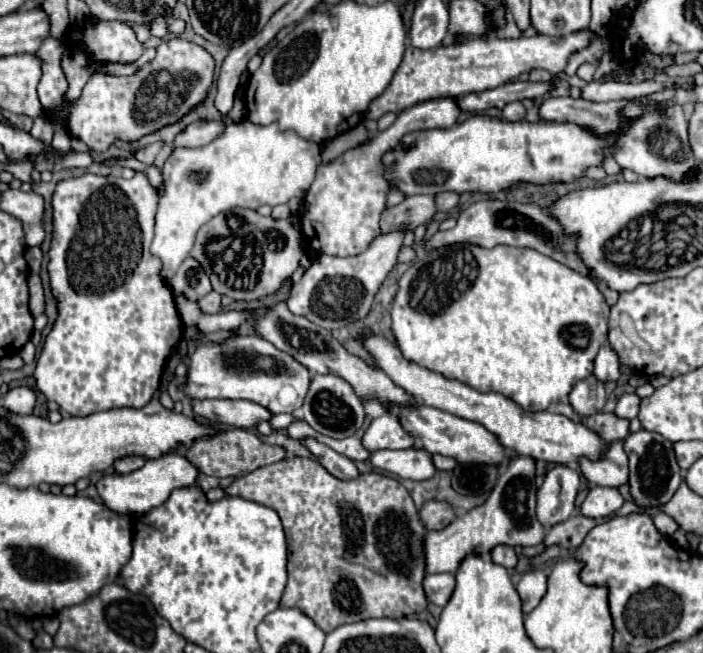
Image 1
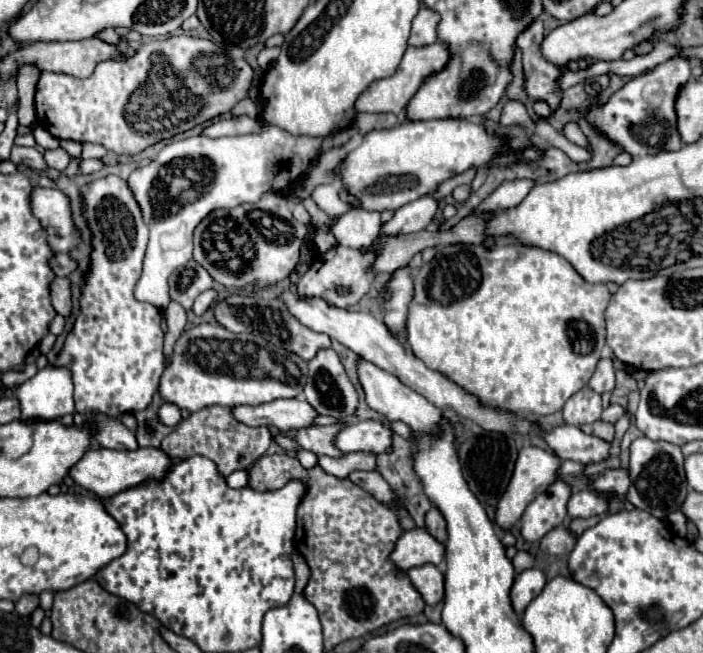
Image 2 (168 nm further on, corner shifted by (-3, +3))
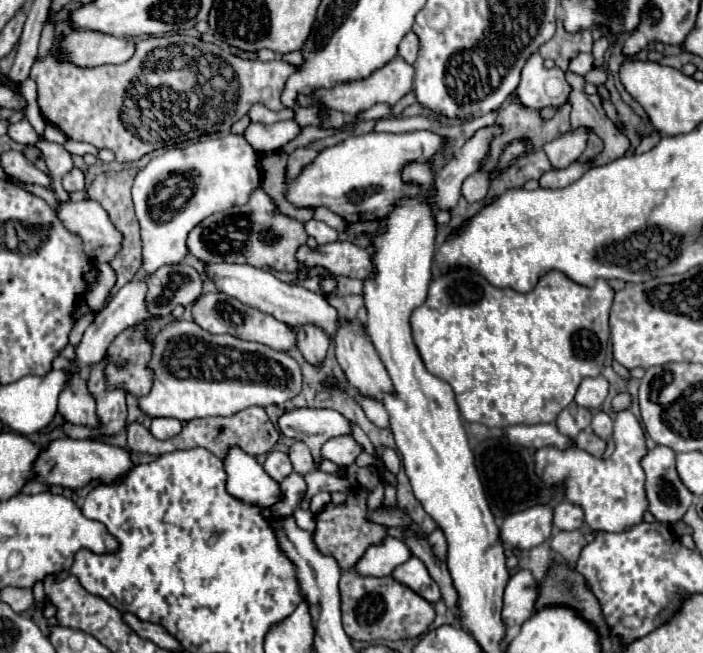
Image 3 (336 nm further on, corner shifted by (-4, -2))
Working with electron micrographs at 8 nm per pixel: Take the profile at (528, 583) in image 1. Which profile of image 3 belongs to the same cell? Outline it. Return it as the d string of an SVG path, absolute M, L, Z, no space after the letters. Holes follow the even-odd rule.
M530 570L516 572L504 590L504 622L514 628L522 626L536 608L536 578Z

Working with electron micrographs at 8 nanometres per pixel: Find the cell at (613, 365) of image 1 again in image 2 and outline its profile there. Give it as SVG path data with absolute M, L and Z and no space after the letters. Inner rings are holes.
M601 359L599 361L593 377L589 379L589 387L597 393L613 391L613 387L615 387L615 369L613 369L611 359Z

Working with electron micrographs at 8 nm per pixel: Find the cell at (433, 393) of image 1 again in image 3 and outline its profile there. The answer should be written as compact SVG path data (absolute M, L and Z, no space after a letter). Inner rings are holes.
M222 262L222 264L210 264L208 274L212 276L214 284L222 292L226 292L228 296L234 296L252 308L258 308L266 314L272 314L276 320L280 320L292 328L294 326L320 326L328 334L330 340L332 340L332 334L336 334L336 330L340 328L342 316L336 314L336 308L330 306L322 294L310 292L310 290L296 286L296 284L280 282L278 278L274 278L266 270L252 268L248 264L224 264Z

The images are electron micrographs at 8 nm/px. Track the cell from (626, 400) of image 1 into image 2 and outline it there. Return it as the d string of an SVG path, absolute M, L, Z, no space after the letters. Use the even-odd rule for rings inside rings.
M609 405L605 411L603 411L603 415L601 415L601 421L605 421L605 423L615 423L619 417L623 417L623 407L621 405Z

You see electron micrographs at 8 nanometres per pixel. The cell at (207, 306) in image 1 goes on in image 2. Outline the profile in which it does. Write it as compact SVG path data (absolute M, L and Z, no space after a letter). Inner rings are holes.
M209 289L209 291L203 291L197 299L195 299L195 305L193 305L193 311L197 313L197 315L203 315L213 303L217 301L217 293L213 291L213 289Z

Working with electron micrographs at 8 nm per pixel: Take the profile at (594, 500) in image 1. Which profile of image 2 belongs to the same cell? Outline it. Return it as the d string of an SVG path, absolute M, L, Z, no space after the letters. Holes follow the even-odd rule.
M587 489L573 493L567 503L569 519L593 517L593 515L605 515L605 513L607 513L607 497L591 493Z

